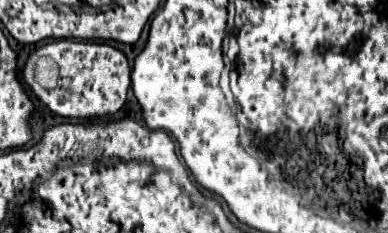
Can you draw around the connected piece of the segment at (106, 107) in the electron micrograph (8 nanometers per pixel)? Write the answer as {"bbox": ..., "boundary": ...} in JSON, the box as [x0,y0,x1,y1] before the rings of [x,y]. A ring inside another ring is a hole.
{"bbox":[24,40,130,118],"boundary":[[[54,40],[42,48],[38,48],[24,66],[24,80],[34,90],[34,94],[58,116],[62,118],[100,118],[108,114],[116,114],[124,102],[130,88],[130,68],[126,56],[100,42],[78,42],[78,40]],[[40,56],[52,58],[60,68],[58,86],[52,90],[42,88],[34,78],[34,66]]]}

